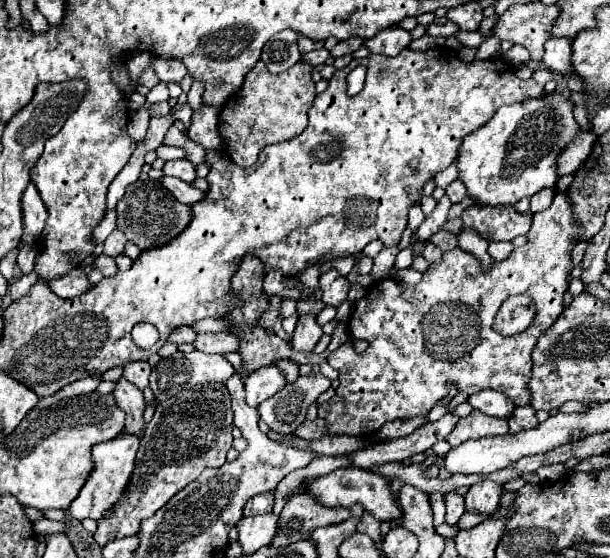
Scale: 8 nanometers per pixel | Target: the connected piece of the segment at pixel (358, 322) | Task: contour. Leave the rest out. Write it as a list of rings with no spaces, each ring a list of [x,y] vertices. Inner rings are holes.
[[[565,192],[553,198],[553,204],[535,214],[533,226],[527,232],[527,244],[515,248],[503,262],[495,262],[491,272],[483,272],[479,260],[471,254],[455,248],[443,254],[441,264],[431,264],[417,286],[405,286],[395,278],[375,282],[377,286],[355,302],[349,318],[349,340],[329,354],[329,364],[339,372],[339,388],[335,396],[319,404],[319,418],[325,420],[329,434],[347,434],[365,438],[375,434],[387,420],[427,416],[429,410],[447,396],[447,380],[457,382],[459,392],[475,394],[485,388],[507,394],[515,406],[529,406],[529,378],[531,378],[531,350],[537,338],[559,318],[563,312],[563,294],[569,286],[567,276],[571,272],[571,250],[575,248],[575,234],[579,226],[571,218],[571,206]],[[515,294],[529,294],[539,306],[535,322],[517,336],[501,336],[491,326],[499,304]],[[355,340],[365,340],[367,350],[357,352]]]

